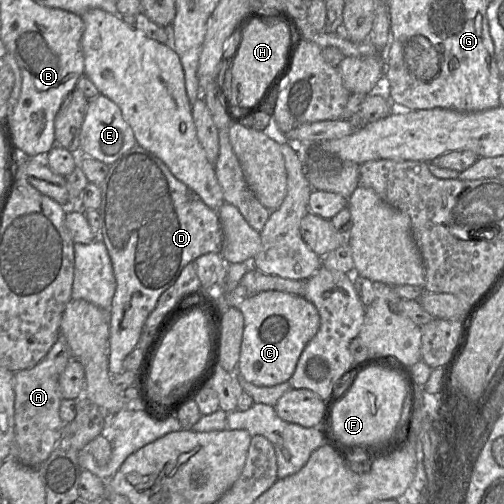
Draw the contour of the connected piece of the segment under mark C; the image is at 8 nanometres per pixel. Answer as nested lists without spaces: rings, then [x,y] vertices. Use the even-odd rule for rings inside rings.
[[[234,290],[226,295],[226,304],[239,309],[244,316],[240,359],[236,369],[239,378],[260,387],[272,387],[289,381],[304,347],[319,329],[320,315],[315,305],[303,295],[285,291],[263,291],[247,298],[240,298],[234,296]]]

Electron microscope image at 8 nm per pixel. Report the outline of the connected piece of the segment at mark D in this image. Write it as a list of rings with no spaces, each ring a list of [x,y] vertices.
[[[138,144],[109,165],[99,187],[100,239],[107,248],[116,279],[116,291],[109,308],[108,340],[108,368],[113,376],[123,371],[124,359],[137,347],[147,317],[160,295],[174,284],[182,269],[203,254],[221,253],[223,230],[217,210],[207,206],[197,193],[177,179],[160,158]]]

